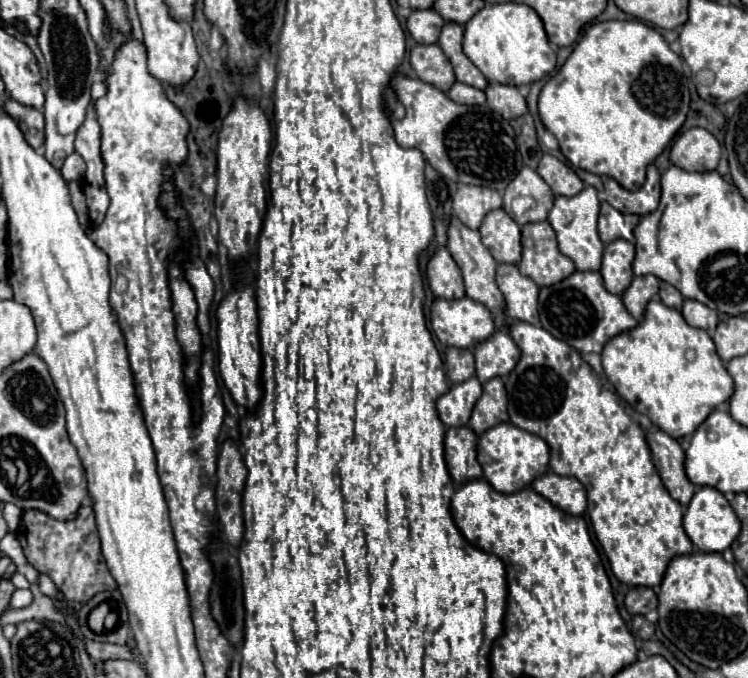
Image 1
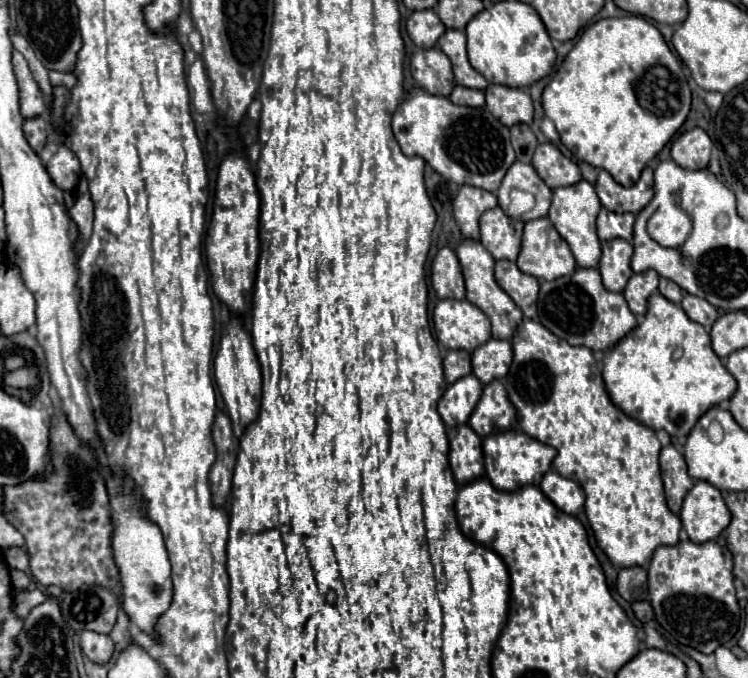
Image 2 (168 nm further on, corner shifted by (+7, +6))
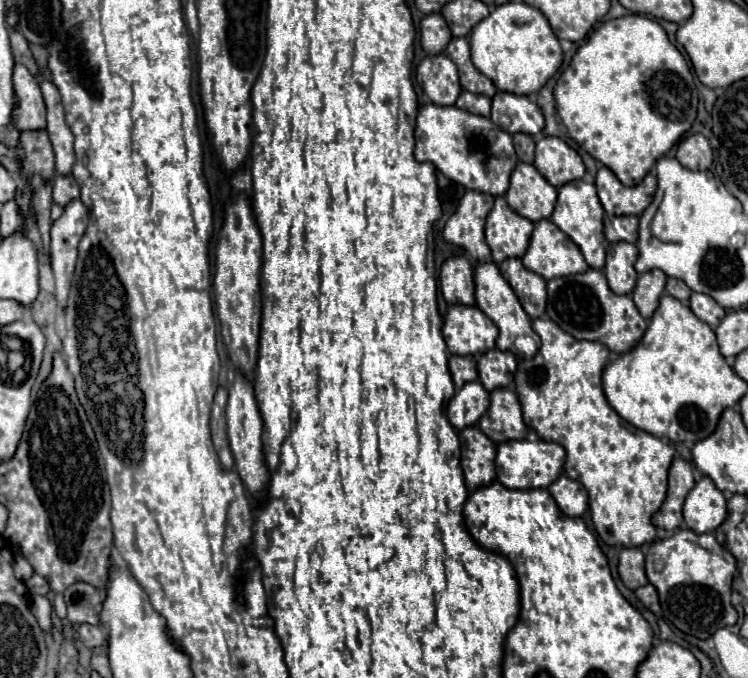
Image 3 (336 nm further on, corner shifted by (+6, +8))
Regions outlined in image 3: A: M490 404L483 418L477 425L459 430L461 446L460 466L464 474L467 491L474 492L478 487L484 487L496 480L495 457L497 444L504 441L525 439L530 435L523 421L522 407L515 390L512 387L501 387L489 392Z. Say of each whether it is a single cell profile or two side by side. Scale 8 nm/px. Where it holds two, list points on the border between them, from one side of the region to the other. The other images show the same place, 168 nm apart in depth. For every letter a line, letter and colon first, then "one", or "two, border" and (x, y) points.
A: two, border (476, 426), (486, 435), (496, 444)

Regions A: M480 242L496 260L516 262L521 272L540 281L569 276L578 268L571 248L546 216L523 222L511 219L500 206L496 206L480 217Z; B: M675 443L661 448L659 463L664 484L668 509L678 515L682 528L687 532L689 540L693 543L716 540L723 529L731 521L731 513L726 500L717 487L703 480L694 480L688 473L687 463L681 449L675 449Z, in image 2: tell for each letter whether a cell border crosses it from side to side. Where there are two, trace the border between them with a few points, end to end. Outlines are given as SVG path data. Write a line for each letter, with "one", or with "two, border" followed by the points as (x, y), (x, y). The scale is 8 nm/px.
A: two, border (525, 222), (521, 242), (516, 261)
B: two, border (695, 481), (686, 492), (678, 514)

